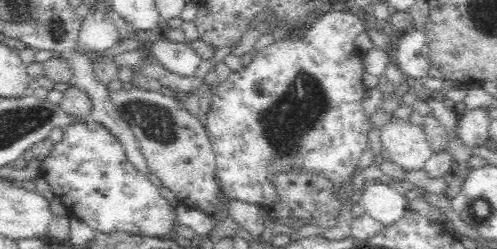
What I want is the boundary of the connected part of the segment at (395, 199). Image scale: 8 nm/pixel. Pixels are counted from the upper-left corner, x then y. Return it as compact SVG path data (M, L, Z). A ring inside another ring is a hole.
M387 182L367 186L356 201L361 205L364 213L383 225L397 221L409 208L404 192Z

